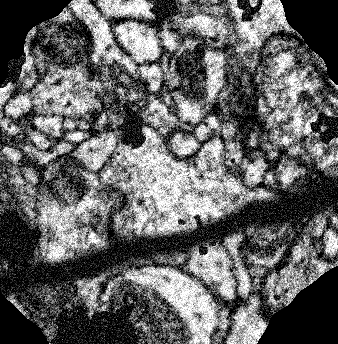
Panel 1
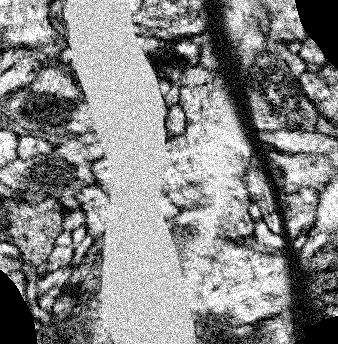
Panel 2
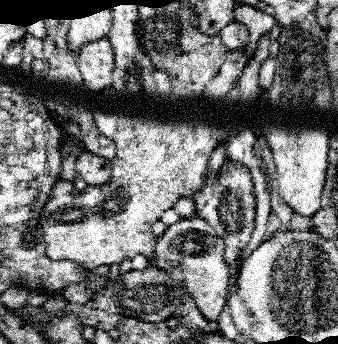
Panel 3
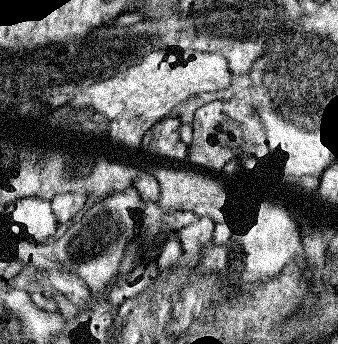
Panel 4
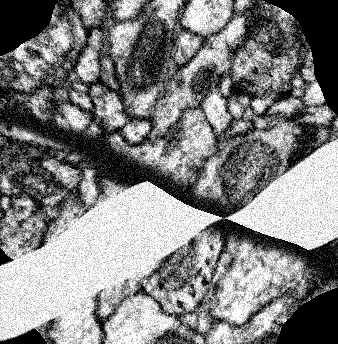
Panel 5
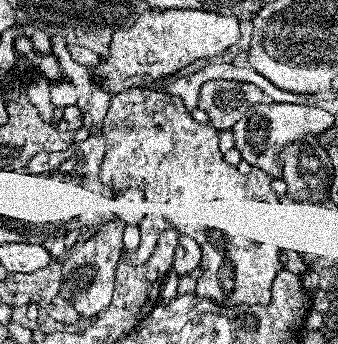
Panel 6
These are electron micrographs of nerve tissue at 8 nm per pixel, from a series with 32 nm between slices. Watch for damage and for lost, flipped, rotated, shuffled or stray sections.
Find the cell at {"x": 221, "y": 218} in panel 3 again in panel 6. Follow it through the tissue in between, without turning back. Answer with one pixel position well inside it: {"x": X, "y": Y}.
{"x": 226, "y": 101}

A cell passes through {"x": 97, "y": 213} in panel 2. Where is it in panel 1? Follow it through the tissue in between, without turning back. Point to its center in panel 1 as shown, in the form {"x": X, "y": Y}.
{"x": 93, "y": 154}

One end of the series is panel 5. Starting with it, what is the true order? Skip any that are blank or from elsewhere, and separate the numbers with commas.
5, 4, 2, 1, 3, 6

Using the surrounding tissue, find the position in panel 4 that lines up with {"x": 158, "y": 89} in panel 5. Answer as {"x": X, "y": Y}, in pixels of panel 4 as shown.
{"x": 111, "y": 200}

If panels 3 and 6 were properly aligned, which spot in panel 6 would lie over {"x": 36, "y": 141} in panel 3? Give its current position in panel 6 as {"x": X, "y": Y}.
{"x": 162, "y": 331}

